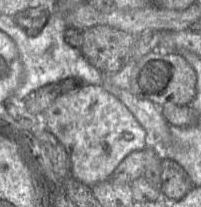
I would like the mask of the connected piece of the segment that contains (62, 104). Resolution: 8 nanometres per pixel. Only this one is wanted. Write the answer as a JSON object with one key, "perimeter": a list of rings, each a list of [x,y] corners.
{"perimeter":[[[84,84],[78,91],[61,93],[44,111],[44,121],[70,156],[71,176],[89,187],[109,179],[128,154],[151,144],[135,116],[102,85]]]}

